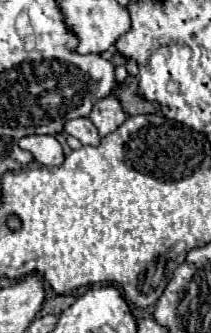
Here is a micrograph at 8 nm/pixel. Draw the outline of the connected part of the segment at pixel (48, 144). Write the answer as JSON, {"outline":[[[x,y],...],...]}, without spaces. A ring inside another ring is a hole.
{"outline":[[[23,136],[19,140],[23,150],[29,150],[39,164],[59,166],[65,158],[61,144],[53,136]]]}

